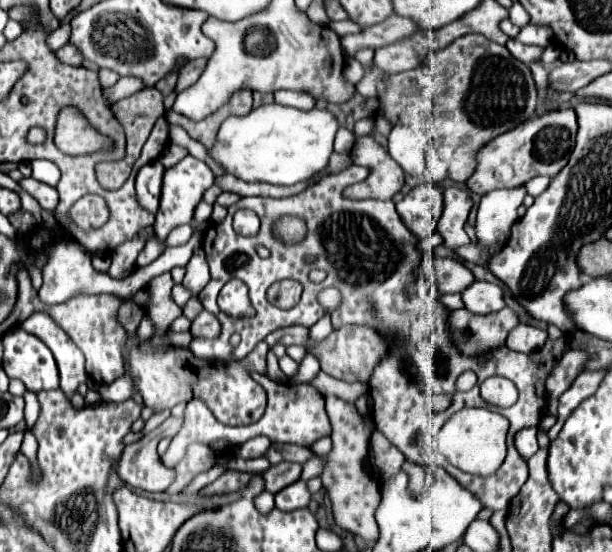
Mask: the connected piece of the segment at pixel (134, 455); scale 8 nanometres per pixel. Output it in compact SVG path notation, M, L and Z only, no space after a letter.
M169 417L155 431L143 435L137 443L125 445L117 463L121 481L125 481L129 487L145 491L165 491L171 485L175 473L161 463L157 455L157 443L163 437L175 435L181 427L181 421L183 419Z

